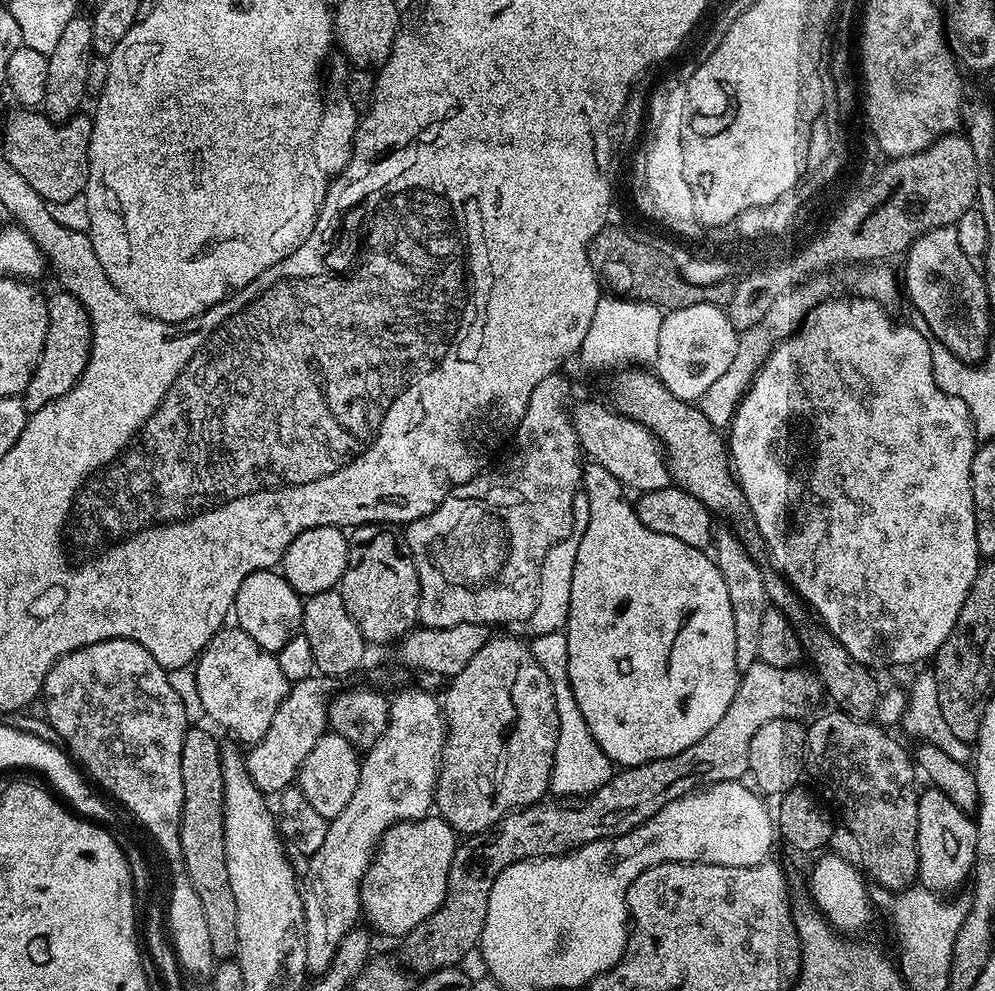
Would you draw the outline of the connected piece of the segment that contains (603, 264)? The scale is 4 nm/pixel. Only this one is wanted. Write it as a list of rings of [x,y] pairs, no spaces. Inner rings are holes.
[[[605,226],[604,229],[592,239],[588,245],[588,261],[602,277],[603,283],[608,284],[613,293],[624,298],[643,300],[645,304],[655,304],[661,310],[673,308],[685,308],[695,304],[703,304],[708,301],[724,302],[730,295],[727,283],[716,284],[709,288],[692,286],[689,283],[680,284],[676,280],[676,272],[652,252],[652,248],[644,248],[644,244],[636,244],[631,238],[630,231],[620,228]],[[608,283],[608,284],[607,284]]]

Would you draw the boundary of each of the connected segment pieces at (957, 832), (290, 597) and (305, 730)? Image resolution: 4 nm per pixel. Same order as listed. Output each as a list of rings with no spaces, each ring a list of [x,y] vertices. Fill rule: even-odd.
[[[931,786],[919,793],[917,802],[918,880],[932,892],[952,894],[956,887],[973,875],[976,867],[976,824],[967,812],[958,810],[942,790]]]
[[[261,570],[250,574],[242,582],[236,595],[234,620],[242,631],[250,634],[254,642],[258,642],[258,646],[262,646],[262,650],[275,654],[301,631],[304,622],[304,600],[279,571]]]
[[[314,674],[305,680],[295,681],[289,687],[287,698],[274,714],[270,730],[266,730],[266,734],[258,743],[247,749],[248,773],[254,786],[258,786],[261,792],[279,794],[289,787],[297,779],[310,750],[314,750],[317,740],[325,735],[330,703],[328,684],[329,677],[323,674]]]

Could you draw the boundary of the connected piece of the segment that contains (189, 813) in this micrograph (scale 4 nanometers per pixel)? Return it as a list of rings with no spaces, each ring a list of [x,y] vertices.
[[[192,726],[183,735],[180,845],[190,886],[194,886],[198,902],[202,902],[202,915],[206,917],[213,957],[232,958],[236,956],[238,942],[238,906],[234,906],[234,890],[230,890],[230,874],[226,874],[222,748],[212,741],[210,733],[202,729]]]

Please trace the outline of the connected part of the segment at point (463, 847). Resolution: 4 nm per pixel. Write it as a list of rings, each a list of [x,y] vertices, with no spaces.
[[[757,662],[741,675],[740,685],[737,686],[734,694],[734,702],[730,702],[726,714],[722,714],[722,722],[718,722],[718,726],[714,726],[714,730],[710,730],[706,738],[682,750],[682,754],[674,754],[670,758],[658,758],[640,764],[637,768],[624,768],[617,771],[612,779],[607,780],[597,792],[575,797],[571,803],[564,802],[560,803],[564,805],[560,805],[537,802],[517,808],[516,811],[503,816],[488,831],[478,832],[461,839],[457,843],[456,853],[450,866],[448,893],[442,906],[438,906],[438,910],[434,910],[430,918],[418,922],[418,926],[414,926],[414,930],[410,930],[402,938],[403,943],[408,943],[407,971],[412,974],[427,974],[437,972],[439,968],[455,968],[464,962],[460,960],[466,959],[471,952],[473,955],[477,951],[480,935],[486,926],[490,890],[502,874],[502,870],[523,860],[542,860],[545,856],[563,856],[576,851],[584,844],[593,844],[596,840],[612,840],[615,836],[621,836],[642,826],[642,822],[654,818],[654,814],[658,814],[662,806],[670,806],[670,802],[688,795],[689,792],[699,792],[701,788],[720,784],[724,780],[739,781],[743,777],[740,775],[748,772],[750,738],[754,738],[754,734],[758,734],[758,730],[762,730],[766,722],[803,717],[804,707],[812,696],[813,677],[811,675],[808,677],[806,673],[800,671],[799,667],[778,669],[775,666]]]

